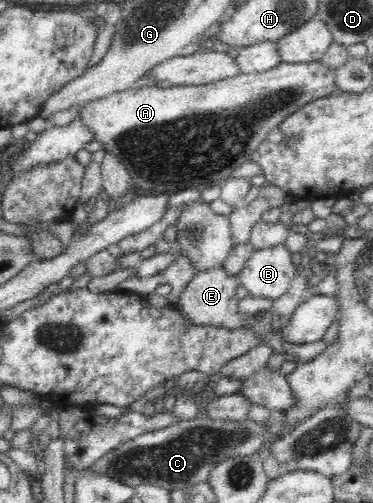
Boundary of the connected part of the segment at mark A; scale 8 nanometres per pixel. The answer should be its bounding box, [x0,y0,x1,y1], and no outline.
[78,60,338,191]

